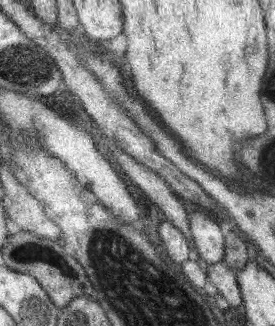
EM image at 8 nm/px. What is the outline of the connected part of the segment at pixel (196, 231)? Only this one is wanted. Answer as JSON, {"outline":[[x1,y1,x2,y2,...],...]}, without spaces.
{"outline":[[201,211,191,213,189,233,193,237,191,245,197,249,197,255,205,265,217,265,225,259,223,237,219,233,219,225,213,219,201,215]]}

